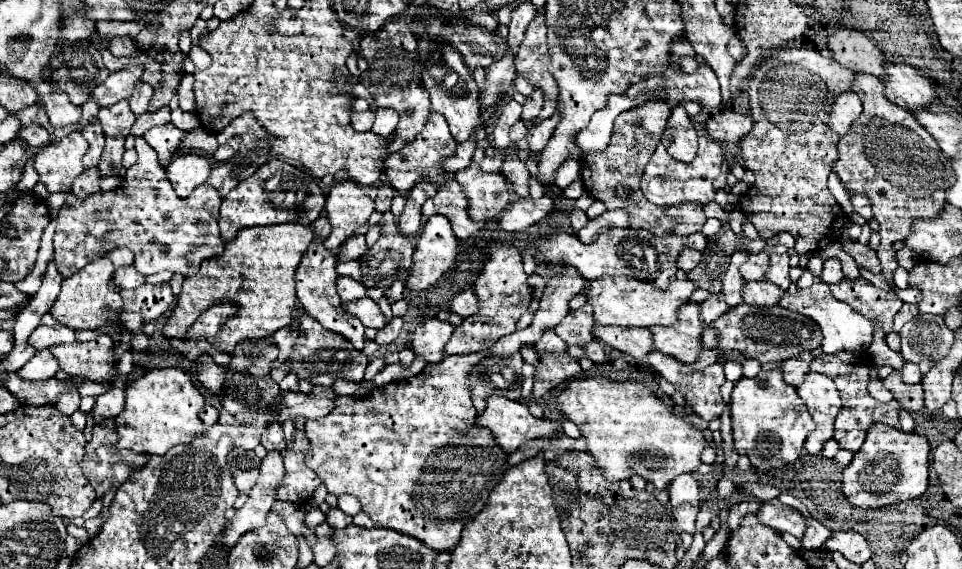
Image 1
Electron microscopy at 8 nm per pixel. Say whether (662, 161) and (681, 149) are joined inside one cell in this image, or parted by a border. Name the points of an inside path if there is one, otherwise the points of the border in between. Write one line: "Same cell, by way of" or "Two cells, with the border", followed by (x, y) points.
Two cells, with the border (661, 144), (662, 146), (665, 146), (667, 153), (669, 153), (671, 157), (674, 157), (679, 161), (690, 163), (696, 157), (698, 151), (699, 138)

